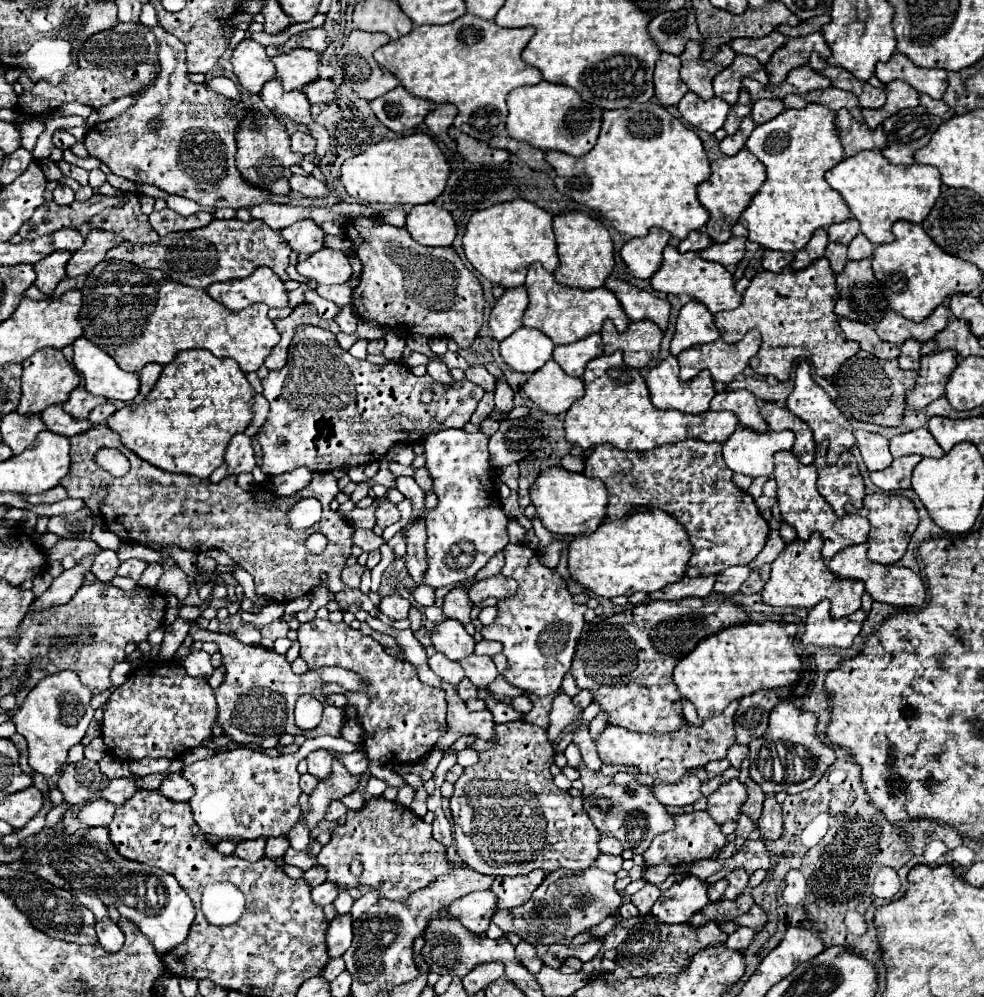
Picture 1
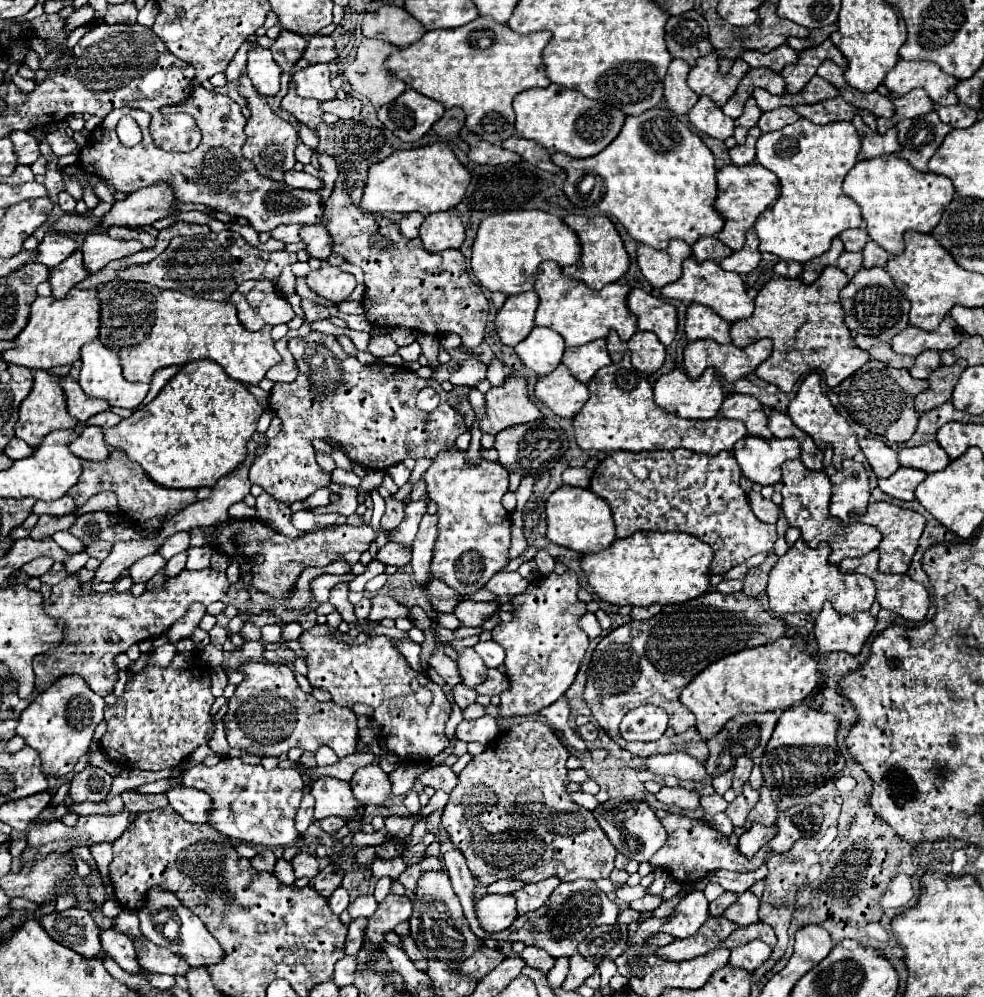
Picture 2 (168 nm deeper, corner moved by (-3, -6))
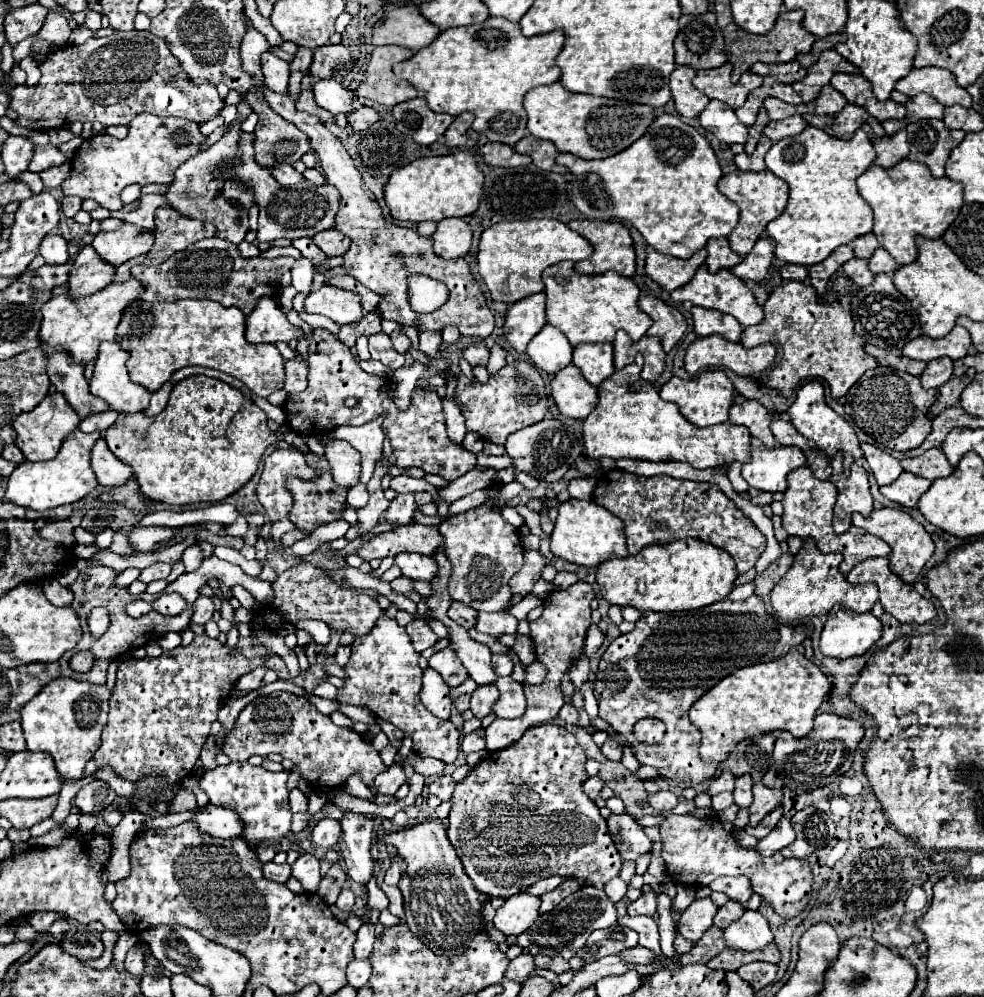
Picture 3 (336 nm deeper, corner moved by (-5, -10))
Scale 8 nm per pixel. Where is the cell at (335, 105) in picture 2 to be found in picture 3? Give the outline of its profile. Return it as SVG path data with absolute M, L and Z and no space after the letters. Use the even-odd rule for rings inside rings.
M360 108L360 110L356 110L356 112L352 112L352 114L348 114L348 122L350 122L350 126L354 128L354 130L366 130L366 128L370 128L372 124L376 124L380 120L380 114L374 110L374 108Z

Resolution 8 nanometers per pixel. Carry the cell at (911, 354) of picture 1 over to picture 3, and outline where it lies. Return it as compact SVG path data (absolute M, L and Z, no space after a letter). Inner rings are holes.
M938 358L932 360L928 364L928 368L924 370L924 374L920 376L920 382L924 388L940 388L942 384L946 384L952 378L952 360L950 358Z

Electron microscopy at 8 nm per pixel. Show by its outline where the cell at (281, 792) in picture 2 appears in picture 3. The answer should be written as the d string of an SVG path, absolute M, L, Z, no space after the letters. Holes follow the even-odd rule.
M232 762L228 766L218 766L216 770L204 772L200 778L200 788L208 794L210 802L222 808L236 810L246 824L244 840L250 842L274 842L282 840L290 832L292 812L288 808L286 772L268 772L262 766L252 766L248 762Z

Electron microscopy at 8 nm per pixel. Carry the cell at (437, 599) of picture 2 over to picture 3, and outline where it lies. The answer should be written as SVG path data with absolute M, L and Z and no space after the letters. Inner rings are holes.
M454 602L450 606L450 610L448 610L448 618L454 620L456 624L460 624L466 630L470 630L470 628L476 626L476 616L478 616L478 612L472 610L470 606L464 606L462 602Z

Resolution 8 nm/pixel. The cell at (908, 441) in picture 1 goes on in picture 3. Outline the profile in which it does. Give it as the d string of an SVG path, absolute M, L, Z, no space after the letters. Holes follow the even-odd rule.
M932 448L918 458L904 458L902 468L906 472L912 472L912 474L928 478L928 480L938 480L938 478L950 476L954 470L940 448Z

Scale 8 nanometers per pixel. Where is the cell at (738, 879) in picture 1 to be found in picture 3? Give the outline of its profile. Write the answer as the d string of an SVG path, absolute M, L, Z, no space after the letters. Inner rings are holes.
M746 910L740 922L734 922L724 930L724 944L730 950L762 950L766 944L772 942L772 932L768 922L760 912Z

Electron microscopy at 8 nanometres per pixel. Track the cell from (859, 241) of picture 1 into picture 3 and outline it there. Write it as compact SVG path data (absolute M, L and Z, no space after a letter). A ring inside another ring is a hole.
M878 248L876 254L870 258L870 270L872 270L872 274L882 274L884 272L884 274L892 276L896 272L896 268L898 268L896 260L892 260L890 254L884 248Z

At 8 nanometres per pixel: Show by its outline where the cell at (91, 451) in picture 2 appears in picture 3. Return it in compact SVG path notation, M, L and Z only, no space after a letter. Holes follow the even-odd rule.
M104 440L96 442L92 448L92 470L96 472L96 478L102 486L106 488L116 488L122 486L124 482L132 480L134 472L128 464L120 462L106 446Z

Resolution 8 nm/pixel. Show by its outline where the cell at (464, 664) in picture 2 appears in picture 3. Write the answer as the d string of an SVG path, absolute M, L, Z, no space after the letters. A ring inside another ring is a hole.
M482 686L478 688L476 692L472 692L472 698L470 698L470 710L474 712L476 718L484 718L492 712L492 706L498 698L498 688L496 686Z

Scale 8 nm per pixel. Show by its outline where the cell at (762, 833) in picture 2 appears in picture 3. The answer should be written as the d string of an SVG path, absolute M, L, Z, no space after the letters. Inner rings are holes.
M780 818L778 826L758 842L756 850L764 856L772 856L776 852L780 852L782 848L790 846L794 842L794 828L792 828L792 822L788 818Z

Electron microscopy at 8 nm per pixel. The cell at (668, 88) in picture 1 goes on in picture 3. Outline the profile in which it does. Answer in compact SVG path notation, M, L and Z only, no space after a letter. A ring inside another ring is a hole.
M676 66L676 70L670 76L670 90L676 102L676 110L686 118L698 116L710 102L708 96L704 96L700 90L694 88L692 84L694 76L696 70L692 66Z

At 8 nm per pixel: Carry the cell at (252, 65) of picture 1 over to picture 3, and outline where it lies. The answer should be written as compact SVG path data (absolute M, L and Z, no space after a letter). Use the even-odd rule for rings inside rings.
M266 52L262 58L262 72L264 72L264 84L272 92L286 94L288 88L288 76L290 76L290 66L286 60L278 58L272 52Z

